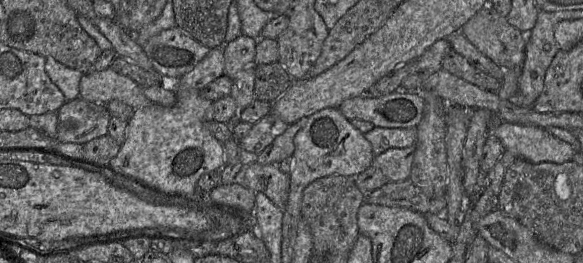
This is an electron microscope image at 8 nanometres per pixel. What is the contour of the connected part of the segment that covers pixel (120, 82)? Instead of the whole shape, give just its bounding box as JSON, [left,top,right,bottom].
[79,67,152,110]

